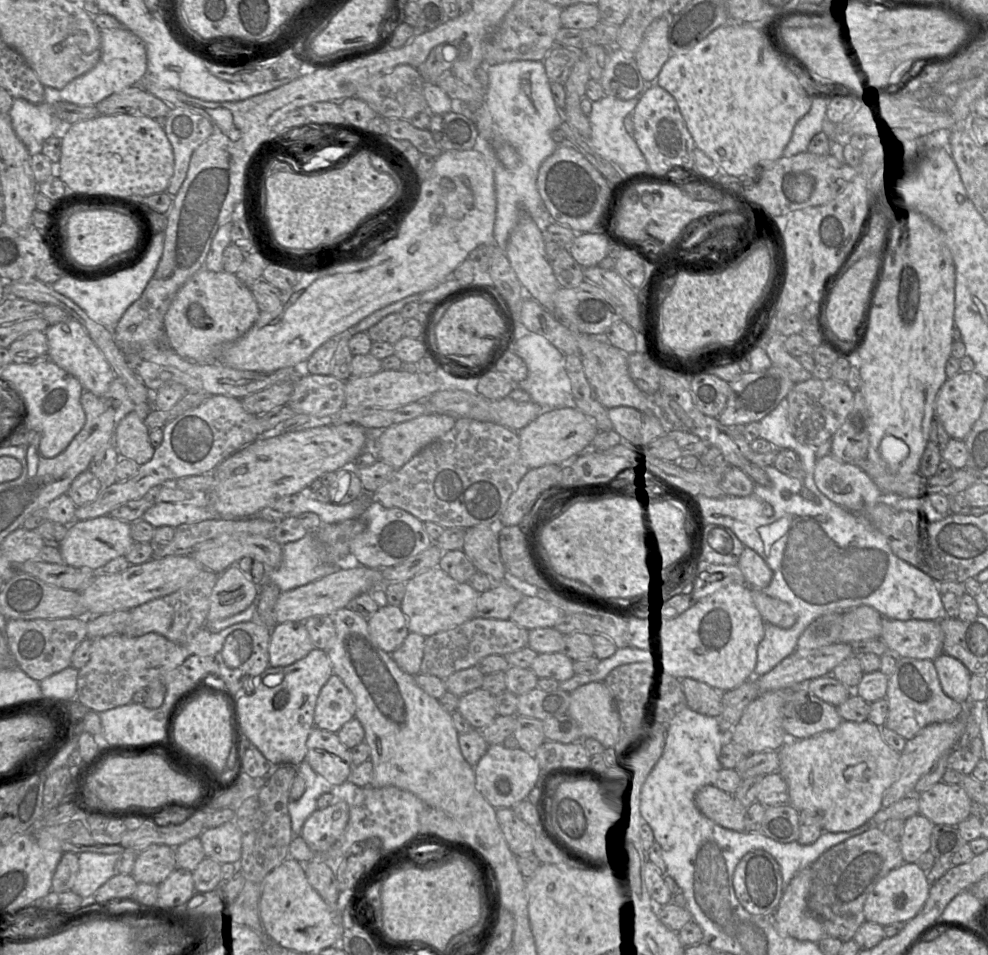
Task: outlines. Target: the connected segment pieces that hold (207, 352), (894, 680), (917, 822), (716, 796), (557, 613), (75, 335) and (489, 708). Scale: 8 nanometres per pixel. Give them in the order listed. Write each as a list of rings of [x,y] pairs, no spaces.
[[[205,268],[193,275],[177,292],[167,313],[164,317],[164,330],[169,337],[172,349],[181,357],[196,363],[217,363],[219,361],[219,348],[222,345],[229,344],[241,336],[243,336],[257,321],[260,315],[260,310],[257,302],[252,294],[250,287],[243,284],[235,274],[227,273],[225,271],[212,272]]]
[[[909,657],[898,659],[895,672],[889,677],[885,699],[888,702],[888,715],[883,725],[906,740],[914,738],[927,725],[954,720],[967,705],[943,692],[932,660]]]
[[[920,814],[905,821],[904,831],[899,839],[904,862],[916,862],[930,847],[934,824]]]
[[[706,785],[697,791],[694,801],[699,811],[716,824],[737,832],[746,832],[744,818],[747,808],[732,794]]]
[[[524,596],[515,606],[510,615],[510,620],[527,630],[554,625],[565,613],[549,602],[536,597]]]
[[[68,316],[65,321],[50,325],[45,334],[51,361],[77,378],[84,390],[97,396],[101,396],[108,390],[110,384],[116,378],[114,371],[78,320]]]
[[[481,688],[475,689],[460,696],[457,711],[473,728],[485,728],[498,716],[495,696]]]

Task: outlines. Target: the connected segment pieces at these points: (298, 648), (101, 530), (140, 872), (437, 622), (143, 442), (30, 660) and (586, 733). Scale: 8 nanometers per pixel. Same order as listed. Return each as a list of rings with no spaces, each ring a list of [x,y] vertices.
[[[287,621],[276,624],[269,644],[270,667],[285,667],[305,657],[314,649],[304,622]]]
[[[104,515],[87,520],[74,521],[69,525],[65,538],[60,541],[59,550],[64,564],[100,571],[109,561],[125,556],[135,543],[130,534],[131,523]]]
[[[153,845],[137,855],[133,878],[138,883],[159,885],[177,869],[175,848]]]
[[[439,566],[426,570],[405,582],[405,595],[400,608],[407,619],[410,633],[424,637],[452,629],[475,617],[475,607],[480,595],[468,582],[458,582]]]
[[[132,411],[126,415],[114,435],[114,445],[120,456],[132,459],[139,465],[150,461],[156,449],[150,442],[149,433],[142,411]]]
[[[88,617],[8,620],[6,640],[15,664],[29,677],[41,681],[71,665],[76,647],[87,638]]]
[[[603,681],[590,682],[570,692],[568,714],[578,723],[582,738],[594,738],[605,748],[616,744],[620,717],[611,691]]]

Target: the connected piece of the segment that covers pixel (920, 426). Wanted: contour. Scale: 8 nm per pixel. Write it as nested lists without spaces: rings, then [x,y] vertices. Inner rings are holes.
[[[896,210],[886,218],[868,305],[864,341],[858,352],[861,375],[859,389],[870,417],[866,473],[883,496],[897,495],[897,484],[906,482],[909,475],[918,473],[921,457],[929,441],[935,419],[934,402],[939,389],[947,380],[945,366],[951,357],[954,342],[955,283],[954,261],[945,234],[922,210]],[[886,436],[900,439],[908,447],[908,455],[895,473],[889,473],[879,453],[880,443]]]

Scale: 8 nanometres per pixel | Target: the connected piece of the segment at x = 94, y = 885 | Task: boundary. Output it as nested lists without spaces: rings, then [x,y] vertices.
[[[83,852],[79,856],[79,872],[71,891],[91,898],[109,879],[115,876],[115,864],[120,854]]]

